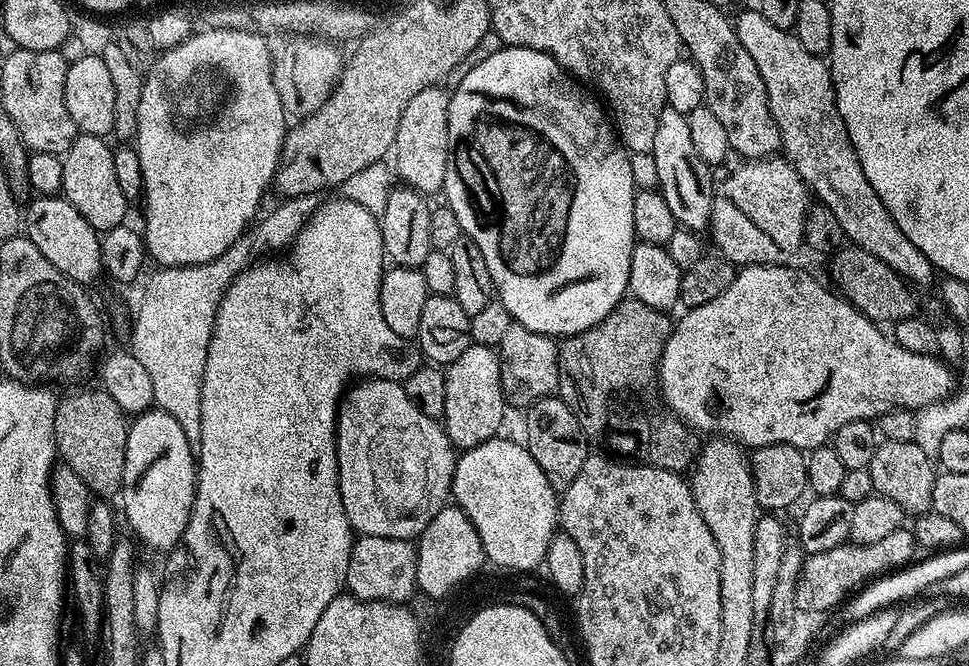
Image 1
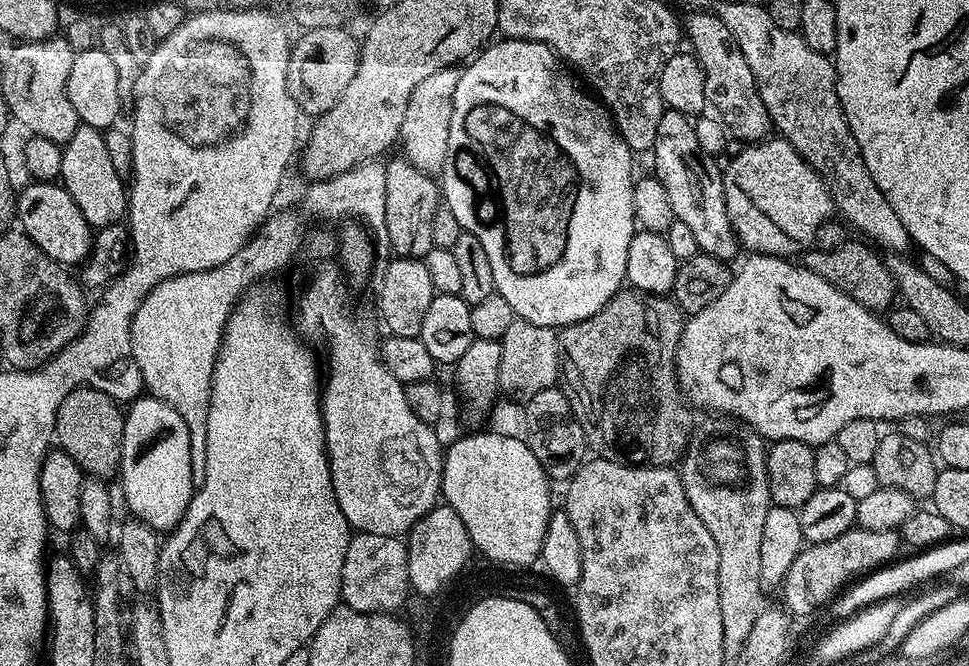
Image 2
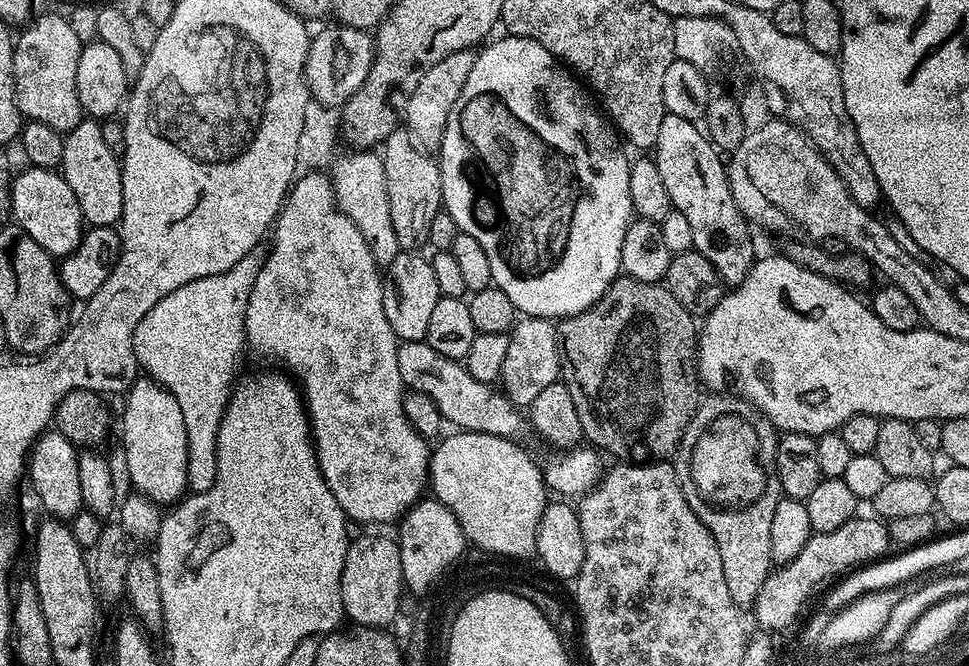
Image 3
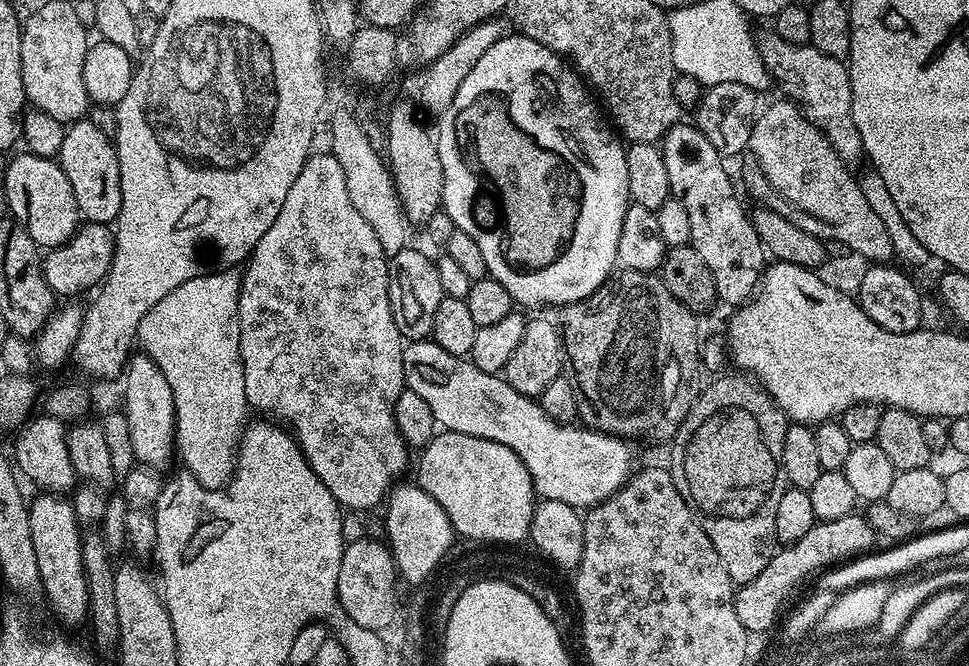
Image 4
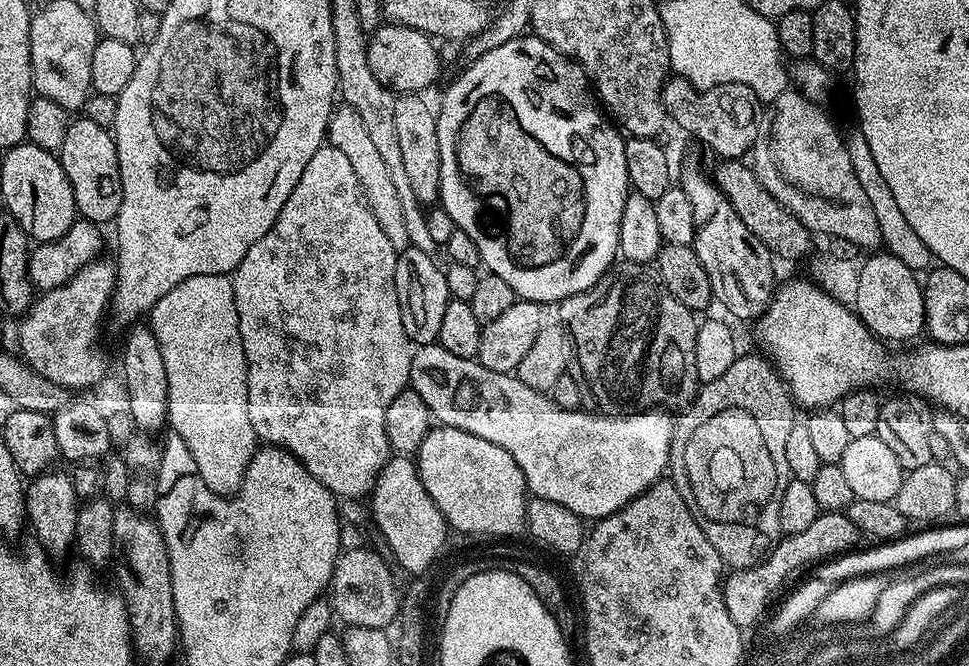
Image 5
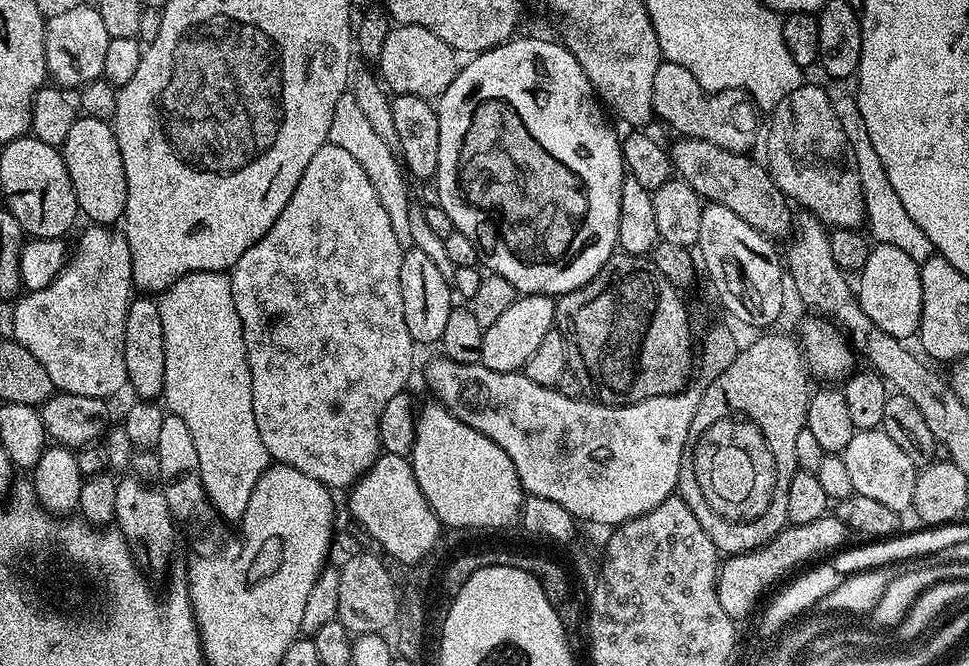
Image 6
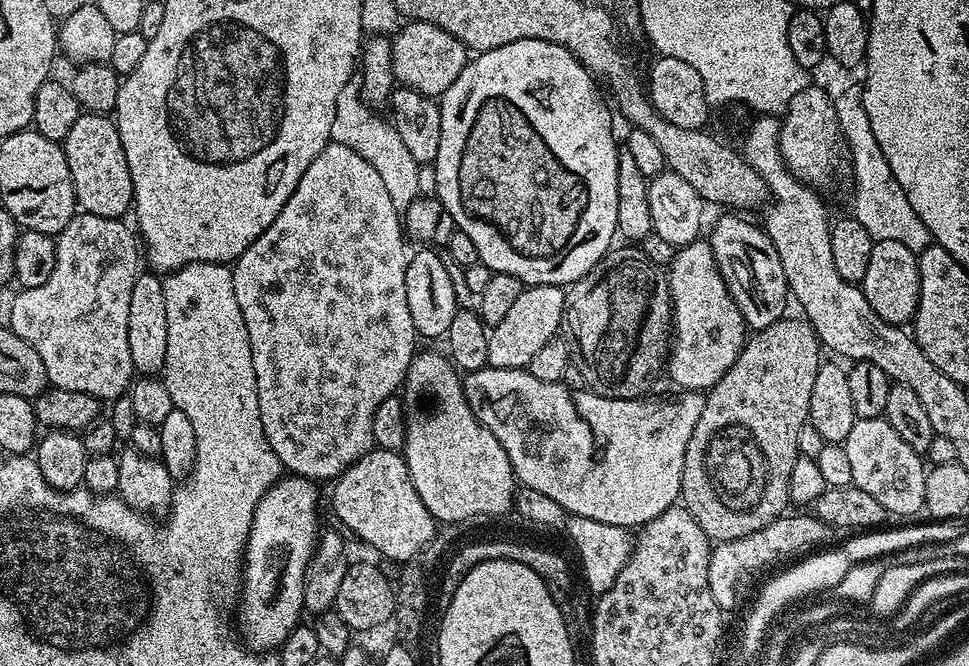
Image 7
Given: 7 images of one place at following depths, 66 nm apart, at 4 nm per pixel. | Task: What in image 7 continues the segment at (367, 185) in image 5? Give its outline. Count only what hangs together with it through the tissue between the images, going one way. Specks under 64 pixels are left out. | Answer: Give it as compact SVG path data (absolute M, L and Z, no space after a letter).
M352 79L342 86L342 94L338 94L338 102L334 106L334 122L330 126L332 135L331 143L350 146L354 154L362 154L374 170L378 170L378 175L382 177L382 183L386 185L387 192L390 193L390 202L394 202L397 212L403 213L414 202L416 197L421 195L420 188L420 165L410 150L406 150L406 145L402 138L398 138L398 130L391 123L388 124L377 114L366 101L360 97L359 79Z

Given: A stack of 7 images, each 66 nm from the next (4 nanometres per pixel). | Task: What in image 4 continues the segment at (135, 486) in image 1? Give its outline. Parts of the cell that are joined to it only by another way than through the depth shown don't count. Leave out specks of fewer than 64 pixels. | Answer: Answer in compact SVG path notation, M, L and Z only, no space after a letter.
M136 354L128 361L123 373L124 401L122 411L129 423L130 441L135 459L143 467L161 470L172 460L172 451L176 448L178 433L176 430L176 411L174 410L174 394L170 390L170 382L166 382L166 374L149 356Z

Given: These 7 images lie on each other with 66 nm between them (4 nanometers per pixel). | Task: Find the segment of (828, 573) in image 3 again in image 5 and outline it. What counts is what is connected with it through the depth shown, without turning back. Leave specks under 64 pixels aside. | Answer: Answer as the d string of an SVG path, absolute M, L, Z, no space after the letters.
M821 511L820 516L814 518L810 526L806 526L806 530L798 530L798 534L790 534L777 540L772 551L760 563L752 568L737 568L727 573L722 587L726 610L730 610L730 618L734 618L734 622L741 630L754 627L759 622L760 615L764 611L767 613L801 579L799 576L807 568L812 568L823 560L831 561L855 549L861 540L858 526L850 522L847 511Z

